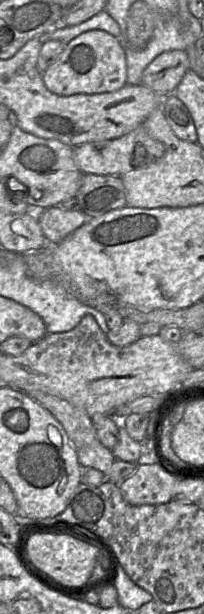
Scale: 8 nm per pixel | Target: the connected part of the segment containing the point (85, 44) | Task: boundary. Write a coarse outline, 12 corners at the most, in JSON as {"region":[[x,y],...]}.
{"region":[[103,30],[66,44],[42,74],[59,96],[127,84],[125,48]]}

